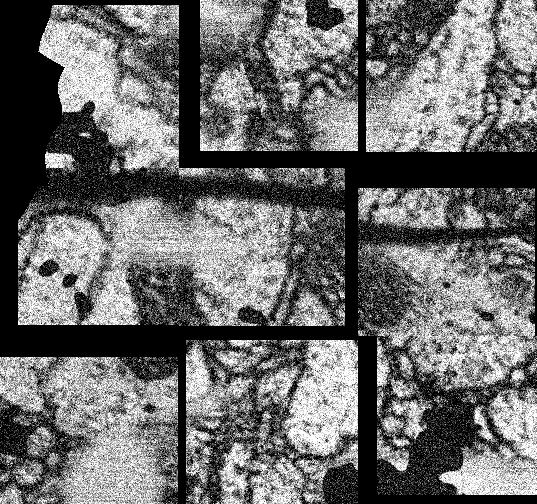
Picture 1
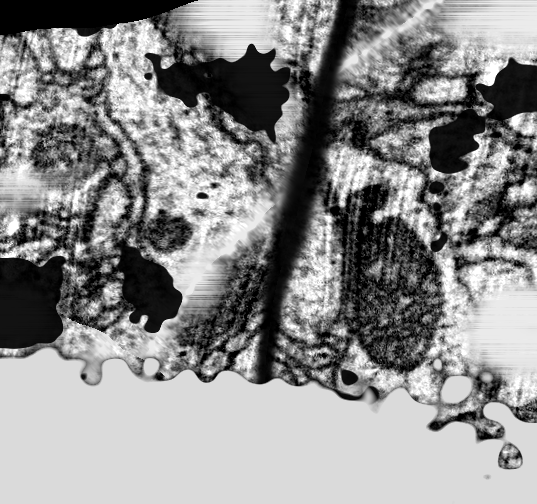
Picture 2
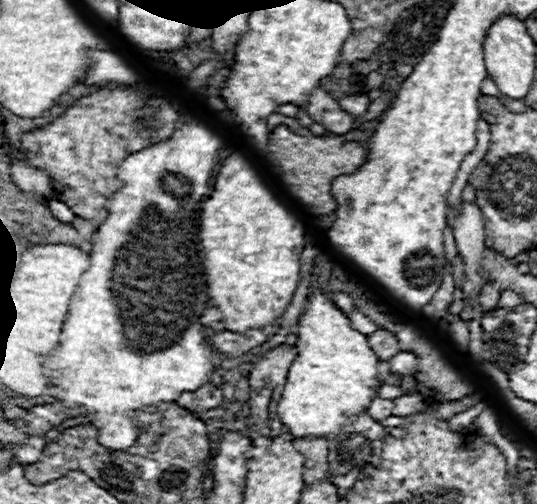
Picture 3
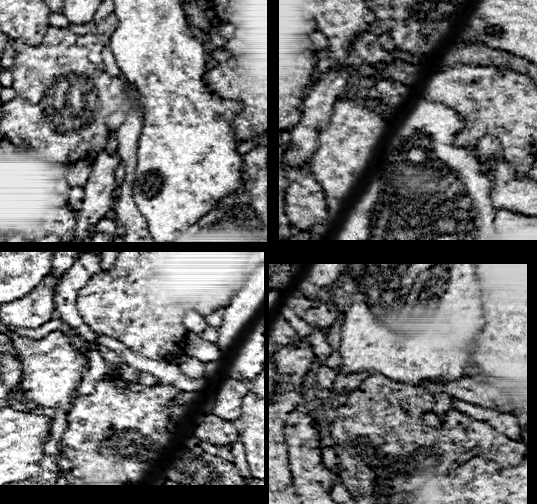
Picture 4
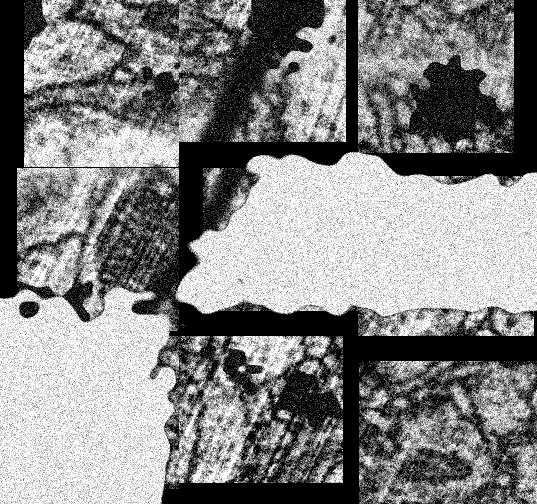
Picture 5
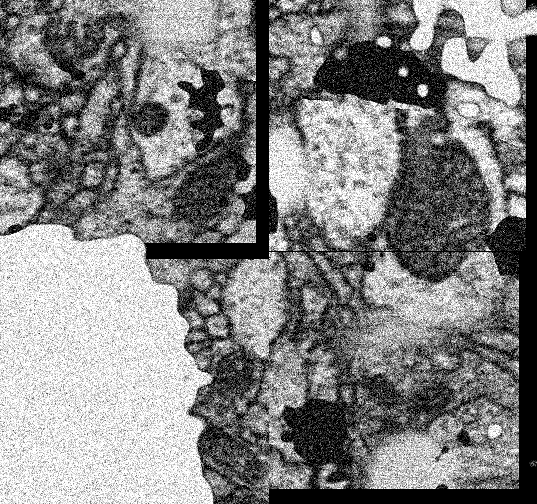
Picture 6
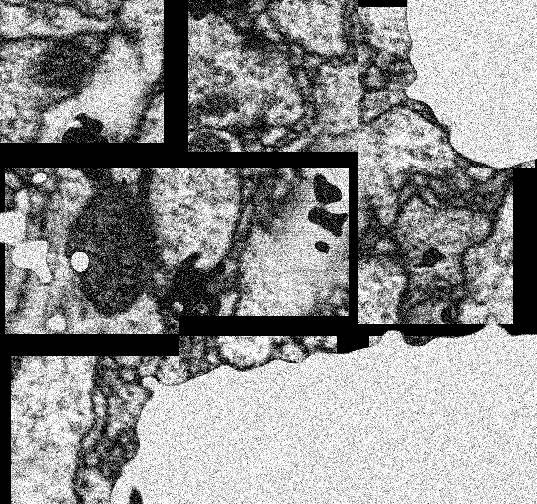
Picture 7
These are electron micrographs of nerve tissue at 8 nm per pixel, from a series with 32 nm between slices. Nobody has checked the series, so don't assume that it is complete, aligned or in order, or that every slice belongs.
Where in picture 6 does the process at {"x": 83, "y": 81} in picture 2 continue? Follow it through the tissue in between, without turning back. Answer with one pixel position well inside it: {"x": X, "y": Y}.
{"x": 65, "y": 35}

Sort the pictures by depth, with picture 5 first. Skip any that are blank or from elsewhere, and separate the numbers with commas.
5, 4, 6, 2, 3, 1, 7

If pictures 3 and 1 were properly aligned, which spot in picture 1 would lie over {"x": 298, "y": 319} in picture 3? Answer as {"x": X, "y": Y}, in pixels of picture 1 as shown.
{"x": 286, "y": 317}

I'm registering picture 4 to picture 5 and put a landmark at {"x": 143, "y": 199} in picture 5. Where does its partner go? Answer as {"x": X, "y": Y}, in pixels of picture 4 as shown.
{"x": 434, "y": 168}

